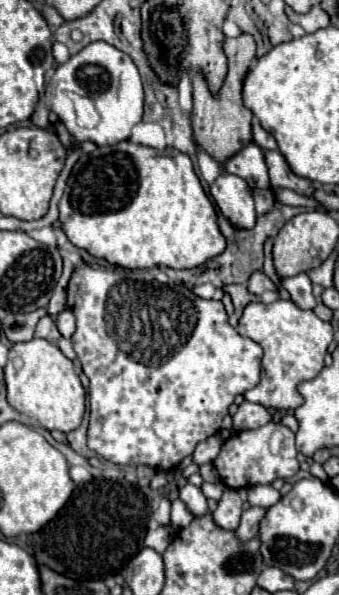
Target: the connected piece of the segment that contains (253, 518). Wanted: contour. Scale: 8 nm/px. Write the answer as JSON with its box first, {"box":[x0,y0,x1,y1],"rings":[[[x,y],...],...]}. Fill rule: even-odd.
{"box":[237,506,267,540],"rings":[[[251,506],[249,510],[245,510],[241,516],[241,524],[237,528],[237,536],[241,540],[249,540],[249,538],[257,536],[259,524],[261,524],[265,512],[267,512],[267,508],[261,508],[261,506]]]}

